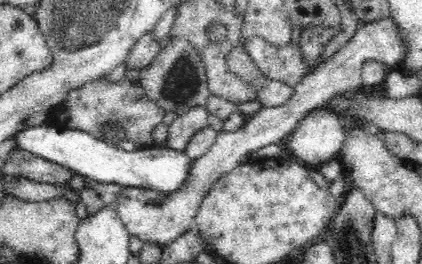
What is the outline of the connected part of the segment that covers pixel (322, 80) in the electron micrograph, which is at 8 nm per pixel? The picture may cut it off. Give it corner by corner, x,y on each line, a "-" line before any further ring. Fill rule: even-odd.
392,17
364,25
354,33
354,37
340,51
336,51
334,57
318,65
312,75
304,75
304,79
294,87
294,95
286,103
282,103
280,107
262,107
236,133
228,133
228,135
220,133
214,147
192,163
190,181
180,191
172,191
172,195
162,195
162,191
150,191
144,187
124,189
116,201
118,203
116,213
124,223
124,227
128,229
128,235
144,243
166,247
176,239
180,239
184,233
190,233
192,229
196,229
194,221
200,213
200,207
206,195
212,191
212,185
220,181
220,177
224,177
226,173
232,173
236,167
242,167
250,159
250,155
258,153
260,149
272,143
284,143
284,139
288,139
290,133
296,131
298,123
306,115
326,105
326,101
330,101
332,97
340,93
348,93
350,89
360,89
362,69
366,61
380,61
388,65
388,69
394,69
402,63
404,55
406,55
406,45

